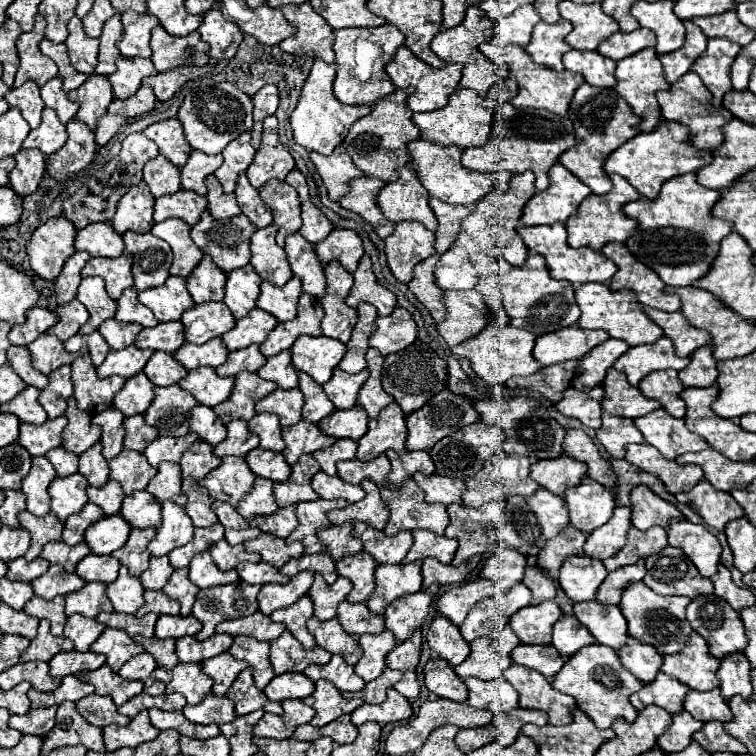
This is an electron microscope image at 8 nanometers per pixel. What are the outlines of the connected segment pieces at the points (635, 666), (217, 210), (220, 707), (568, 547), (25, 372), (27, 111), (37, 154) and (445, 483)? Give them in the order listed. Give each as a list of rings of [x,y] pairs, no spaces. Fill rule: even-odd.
[[[628,638],[628,644],[618,650],[618,656],[622,664],[644,684],[652,682],[662,666],[662,656],[656,652],[656,648],[634,638]]]
[[[210,174],[206,178],[206,186],[208,186],[208,212],[214,218],[232,218],[236,214],[240,214],[240,206],[236,202],[234,194],[224,194],[218,178],[214,174]]]
[[[208,694],[198,706],[184,706],[184,716],[190,722],[196,724],[224,724],[224,722],[232,722],[236,720],[236,712],[234,712],[234,704],[230,698],[226,696],[214,696]]]
[[[568,526],[556,538],[548,540],[546,546],[542,548],[542,552],[538,554],[540,568],[546,572],[552,572],[552,574],[558,574],[558,570],[562,568],[562,564],[568,556],[584,554],[584,550],[582,550],[584,542],[586,542],[586,534]]]
[[[10,346],[8,352],[6,352],[6,356],[8,356],[8,364],[24,380],[24,384],[36,386],[40,390],[48,386],[48,378],[42,372],[38,372],[38,370],[32,368],[28,348],[24,348],[24,346]]]
[[[28,80],[20,88],[12,88],[6,94],[6,100],[12,108],[18,108],[22,112],[22,116],[30,124],[30,128],[36,128],[40,124],[44,102],[40,96],[40,88],[34,82]]]
[[[20,150],[14,160],[16,166],[10,172],[10,186],[18,196],[24,198],[36,192],[46,168],[46,158],[40,150]]]
[[[416,474],[414,482],[424,490],[426,500],[432,504],[462,504],[462,494],[466,484],[462,480],[456,478],[446,478],[446,476],[424,476],[424,474]]]

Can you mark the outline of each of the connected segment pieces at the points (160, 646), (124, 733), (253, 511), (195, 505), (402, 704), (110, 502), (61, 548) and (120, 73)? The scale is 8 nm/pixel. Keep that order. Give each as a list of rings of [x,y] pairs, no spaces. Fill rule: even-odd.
[[[136,636],[134,642],[136,644],[142,644],[146,648],[146,652],[154,656],[154,660],[156,660],[156,664],[160,668],[172,670],[178,664],[178,656],[176,656],[174,640],[172,638],[158,640],[158,638],[142,638],[142,636]]]
[[[148,710],[140,712],[128,726],[108,726],[104,728],[104,744],[108,752],[114,752],[118,748],[136,748],[138,744],[150,742],[160,734],[158,728],[154,728],[148,720]]]
[[[256,478],[252,492],[238,504],[238,514],[246,520],[252,520],[256,516],[272,516],[272,512],[278,510],[276,498],[272,496],[272,480],[268,478]]]
[[[184,480],[182,492],[188,496],[186,502],[186,514],[192,518],[192,524],[196,528],[208,528],[216,524],[216,514],[212,512],[212,498],[208,496],[208,490],[198,484],[196,480]]]
[[[394,688],[388,690],[388,698],[382,704],[362,704],[360,708],[356,708],[352,712],[352,722],[356,726],[364,724],[364,722],[378,722],[380,726],[390,724],[390,722],[406,722],[412,716],[412,708],[410,702],[404,700],[404,696],[400,696]]]
[[[108,480],[102,488],[94,488],[94,486],[88,486],[86,488],[86,494],[90,498],[90,502],[98,504],[106,516],[112,516],[112,514],[118,514],[120,512],[120,506],[126,498],[124,490],[120,488],[120,484],[116,484],[114,480]]]
[[[50,542],[44,546],[40,558],[48,560],[50,564],[60,564],[64,572],[74,572],[76,564],[90,554],[90,548],[82,542],[78,546],[68,546],[64,542]]]
[[[120,58],[116,60],[116,66],[118,70],[112,76],[108,76],[108,80],[112,84],[114,98],[118,100],[132,96],[140,88],[142,78],[156,74],[152,60],[144,58]]]

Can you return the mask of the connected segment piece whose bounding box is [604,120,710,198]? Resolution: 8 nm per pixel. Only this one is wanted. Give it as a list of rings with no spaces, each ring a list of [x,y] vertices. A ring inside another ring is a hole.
[[[660,122],[652,132],[640,132],[618,150],[614,150],[604,160],[606,174],[620,174],[626,178],[644,198],[656,198],[662,182],[686,174],[696,172],[704,164],[710,162],[710,150],[698,150],[688,144],[688,128],[676,122]]]

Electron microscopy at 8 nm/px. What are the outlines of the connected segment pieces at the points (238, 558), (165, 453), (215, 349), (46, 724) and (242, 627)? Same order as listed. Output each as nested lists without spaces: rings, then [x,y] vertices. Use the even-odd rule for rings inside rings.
[[[220,540],[218,544],[214,544],[210,548],[212,560],[216,562],[216,566],[224,572],[234,570],[240,562],[260,562],[258,554],[250,554],[244,550],[244,546],[228,546],[226,540]]]
[[[186,434],[180,438],[172,438],[172,436],[160,436],[156,440],[152,440],[152,444],[148,444],[144,456],[148,458],[150,466],[158,466],[162,462],[180,462],[182,454],[198,440],[196,434]]]
[[[212,338],[206,344],[198,346],[198,344],[182,344],[180,350],[176,350],[174,360],[178,360],[186,370],[194,370],[198,366],[210,366],[210,368],[218,368],[220,364],[224,364],[228,352],[222,344],[220,338]]]
[[[56,706],[44,710],[30,710],[24,716],[10,716],[10,728],[20,730],[22,734],[46,736],[54,728],[54,718],[56,718]]]
[[[254,612],[252,616],[246,618],[236,618],[236,620],[228,620],[228,622],[220,622],[216,626],[216,632],[226,632],[230,636],[254,636],[256,640],[274,640],[284,632],[284,624],[272,622],[268,616]]]

